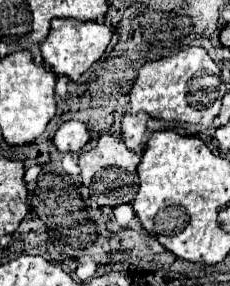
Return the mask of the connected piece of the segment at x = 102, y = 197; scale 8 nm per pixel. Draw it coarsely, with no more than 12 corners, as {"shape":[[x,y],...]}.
{"shape":[[109,134],[79,156],[101,206],[131,204],[141,156]]}

